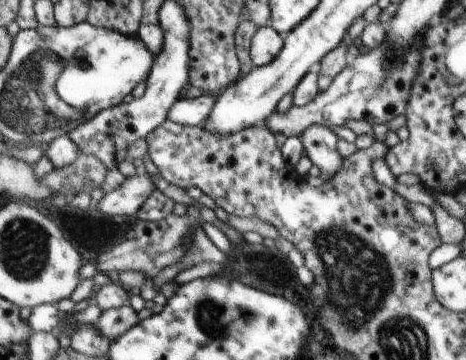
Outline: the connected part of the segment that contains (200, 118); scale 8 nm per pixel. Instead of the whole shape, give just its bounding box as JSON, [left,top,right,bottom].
[170,93,219,126]

